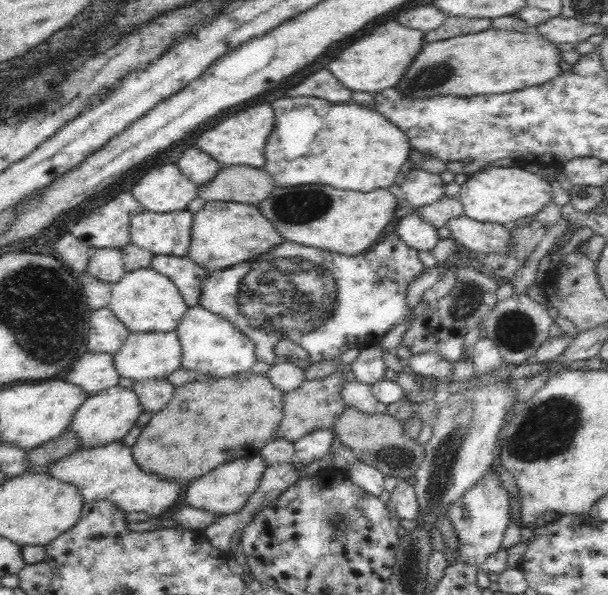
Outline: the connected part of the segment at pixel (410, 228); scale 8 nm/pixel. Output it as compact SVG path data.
M413 213L401 217L393 233L418 251L432 250L440 240L436 227L423 220L419 214Z

